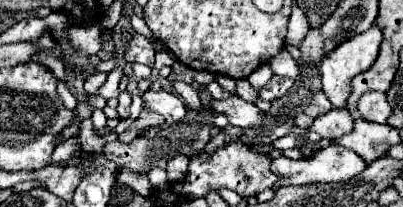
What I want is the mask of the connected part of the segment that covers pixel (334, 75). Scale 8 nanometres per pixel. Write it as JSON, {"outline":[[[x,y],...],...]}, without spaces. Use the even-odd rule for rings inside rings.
{"outline":[[[372,26],[368,32],[356,34],[356,36],[352,36],[352,40],[340,42],[332,52],[328,52],[328,56],[324,56],[324,60],[320,60],[318,68],[322,74],[322,90],[334,108],[344,108],[346,98],[350,96],[350,80],[354,76],[358,76],[360,72],[366,72],[376,62],[376,56],[380,54],[382,38],[384,38],[384,34],[376,26]]]}

